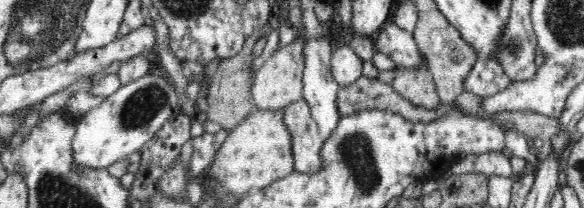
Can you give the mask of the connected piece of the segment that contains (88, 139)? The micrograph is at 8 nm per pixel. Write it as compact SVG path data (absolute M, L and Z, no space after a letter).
M147 73L137 81L122 85L113 95L104 97L98 107L87 111L76 125L71 147L73 164L79 168L107 169L115 162L121 162L127 155L140 151L161 131L177 104L178 94L173 83L162 75Z

